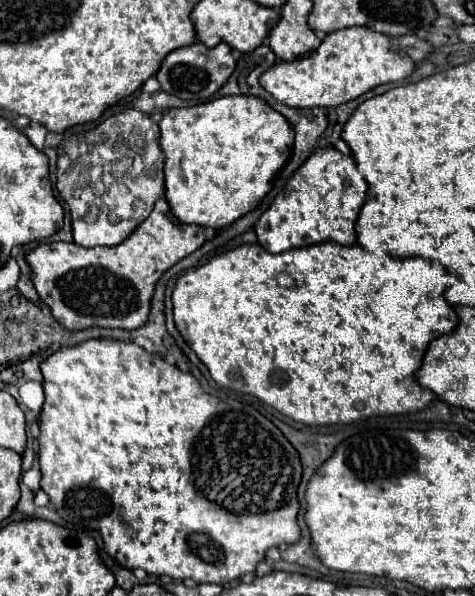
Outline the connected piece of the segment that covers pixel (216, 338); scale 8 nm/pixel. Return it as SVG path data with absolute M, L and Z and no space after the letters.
M334 241L316 243L310 247L298 247L290 249L278 255L268 253L258 243L252 245L240 245L232 251L226 251L222 255L212 257L206 265L188 271L178 277L174 291L172 291L172 305L174 305L174 323L188 347L198 355L198 359L208 367L210 377L228 389L242 391L248 395L258 397L260 401L272 405L282 415L304 423L304 425L338 425L338 423L352 423L376 415L402 415L402 413L414 413L430 405L434 399L434 393L430 389L424 389L416 383L416 369L422 363L424 351L428 343L442 333L454 331L458 325L458 315L452 309L452 305L444 299L444 267L438 261L428 261L422 257L406 257L396 259L390 255L376 255L360 245L338 245Z

